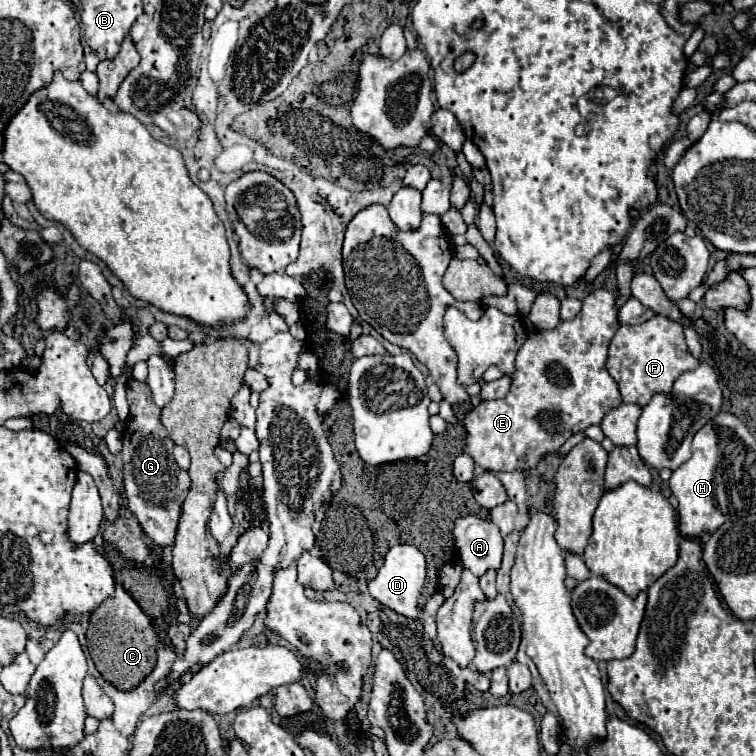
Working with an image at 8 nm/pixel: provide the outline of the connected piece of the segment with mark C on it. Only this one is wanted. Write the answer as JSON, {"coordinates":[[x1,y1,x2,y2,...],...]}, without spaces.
{"coordinates":[[119,585,115,587,115,595,105,599,91,613,87,643,97,671,115,687,121,687,121,689,135,687,145,675,149,675,149,671,153,669,153,663,157,661,157,655,155,655,157,635,153,631,151,621,141,611,141,607,131,599,131,595]]}

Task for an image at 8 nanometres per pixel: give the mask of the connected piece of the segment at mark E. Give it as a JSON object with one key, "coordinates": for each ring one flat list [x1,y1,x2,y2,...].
{"coordinates":[[597,289,597,291,589,293,589,295,583,299,583,309,581,309,581,313,579,313,575,319,571,319,571,321,561,321,561,323,559,323,555,329,551,329,551,331,533,331,533,333,527,337,527,341,523,343,523,347,517,351,515,373,511,375,511,389,509,389,509,393,507,393,503,399,495,399,495,401,485,401,485,403,481,403,479,407,471,409,463,419,463,427,465,427,466,431,466,446,464,452,467,453,467,455,471,455,473,461,475,461,479,467,483,467,483,469,487,469,487,471,493,471,493,473,499,473,499,471,533,469,541,459,545,459,547,455,555,453,555,451,557,451,557,449,559,449,571,435,575,435,575,433,587,429,589,425,599,425,599,421,603,419,605,411,609,411,609,409,621,405,621,393,619,393,619,387,617,387,615,379,613,379,613,377,607,373,607,369,605,369,607,347,609,347,609,343,611,343,615,331,619,329,617,313,619,313,619,309,615,307,615,295,609,293,607,289]]}

